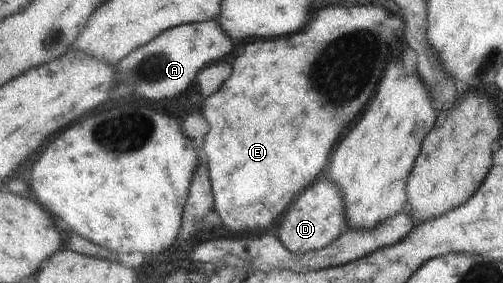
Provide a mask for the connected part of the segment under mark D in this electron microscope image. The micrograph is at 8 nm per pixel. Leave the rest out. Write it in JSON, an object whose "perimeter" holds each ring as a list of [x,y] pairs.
{"perimeter":[[[328,179],[318,181],[293,201],[285,216],[276,223],[273,232],[292,253],[305,254],[321,250],[333,244],[346,229],[349,229],[345,211],[345,201],[338,185],[334,185]]]}

